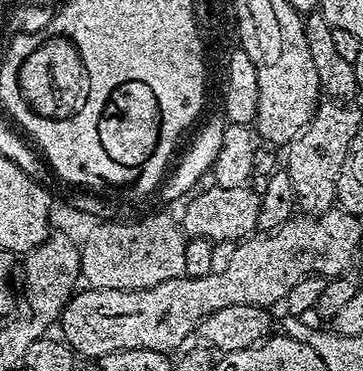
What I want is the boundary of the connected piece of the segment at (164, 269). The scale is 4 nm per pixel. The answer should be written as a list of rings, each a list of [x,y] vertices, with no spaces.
[[[153,215],[148,221],[140,223],[121,223],[122,221],[101,221],[93,227],[86,239],[80,244],[81,274],[89,287],[103,289],[123,289],[136,291],[143,288],[153,288],[163,281],[180,279],[185,275],[187,237],[180,224],[180,218],[174,215]]]

